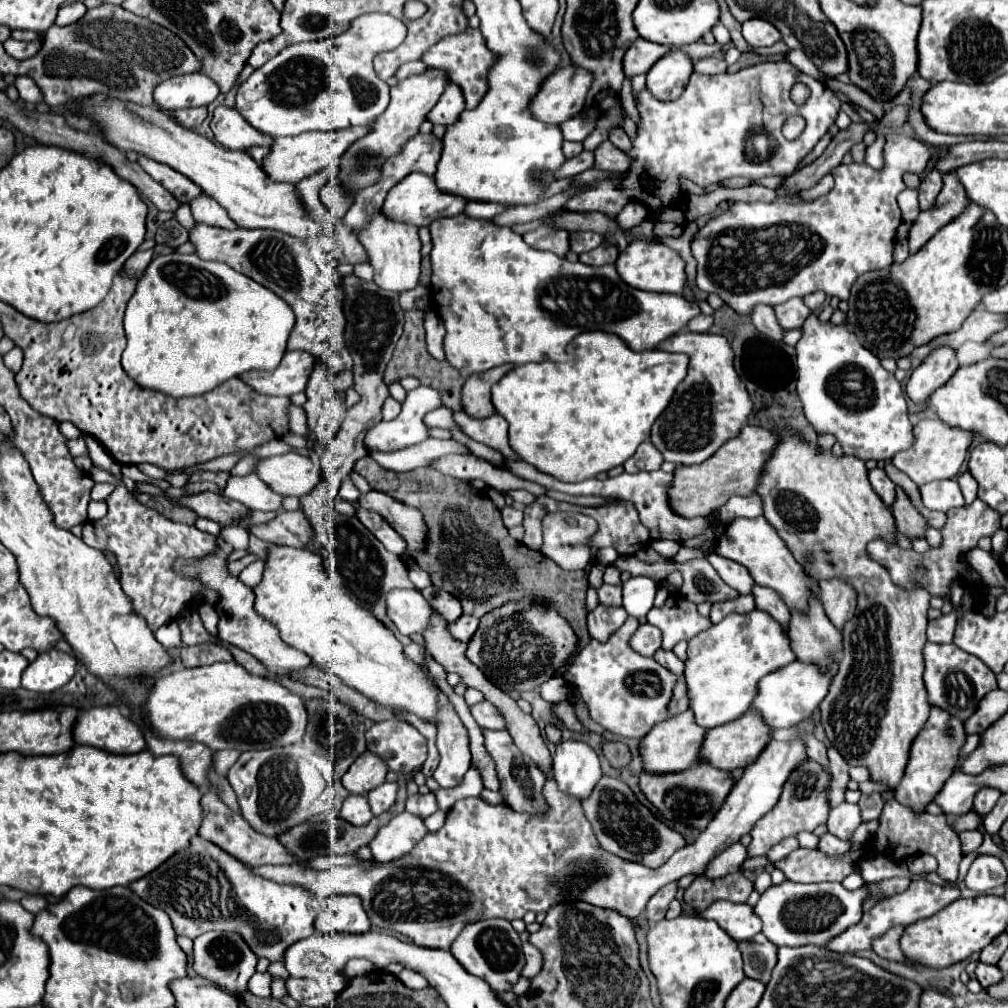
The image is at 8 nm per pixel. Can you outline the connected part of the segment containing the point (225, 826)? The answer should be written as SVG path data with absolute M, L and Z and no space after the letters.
M206 791L202 797L202 807L204 807L204 821L202 827L198 831L198 835L202 835L204 839L216 843L218 847L222 847L224 851L228 851L230 855L234 855L234 859L242 861L248 867L256 867L256 865L274 865L274 863L294 863L298 859L294 859L274 837L266 837L256 833L242 815L234 813L216 793Z

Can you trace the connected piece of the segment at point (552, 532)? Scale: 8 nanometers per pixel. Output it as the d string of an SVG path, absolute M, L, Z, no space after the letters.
M550 513L546 515L542 525L544 525L544 545L540 551L546 557L550 557L554 563L558 563L562 569L568 569L568 571L584 569L588 565L590 549L586 547L586 543L598 529L598 523L594 519L582 513Z

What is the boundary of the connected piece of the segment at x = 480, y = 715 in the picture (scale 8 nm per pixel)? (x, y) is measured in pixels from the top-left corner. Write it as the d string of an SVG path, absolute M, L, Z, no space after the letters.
M490 701L474 705L470 711L472 711L472 715L480 727L484 727L484 729L506 729L506 721L502 719L500 711Z

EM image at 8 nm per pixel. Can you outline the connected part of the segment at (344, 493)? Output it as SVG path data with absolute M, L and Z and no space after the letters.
M344 479L342 487L340 487L340 497L348 503L356 503L358 497L360 497L360 491L354 487L354 483L350 479Z

